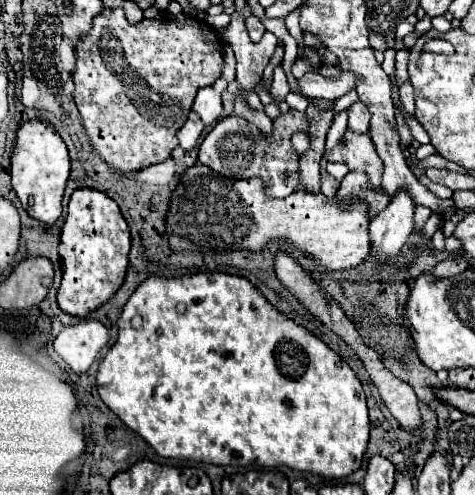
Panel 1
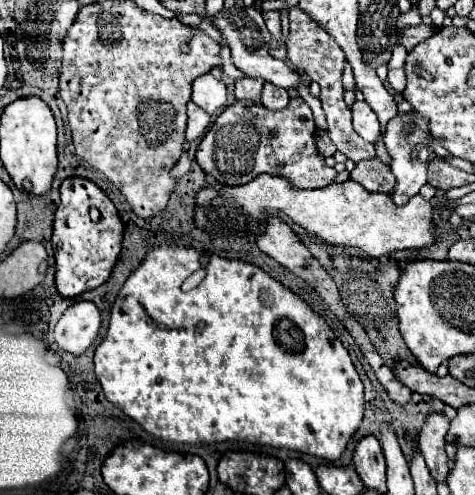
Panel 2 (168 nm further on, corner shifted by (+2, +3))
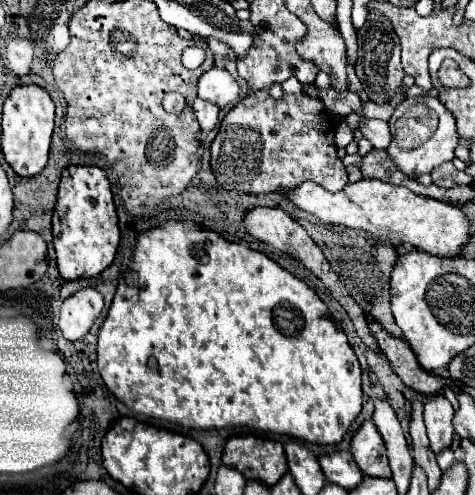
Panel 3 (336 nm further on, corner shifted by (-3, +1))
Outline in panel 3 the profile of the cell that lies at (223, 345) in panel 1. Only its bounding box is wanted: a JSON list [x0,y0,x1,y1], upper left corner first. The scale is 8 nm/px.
[98,221,362,445]

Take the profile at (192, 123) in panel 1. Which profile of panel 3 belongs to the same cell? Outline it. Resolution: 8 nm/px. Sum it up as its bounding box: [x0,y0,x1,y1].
[192,99,220,131]

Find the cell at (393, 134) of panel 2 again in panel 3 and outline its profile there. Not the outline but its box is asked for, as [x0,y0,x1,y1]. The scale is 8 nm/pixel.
[386,97,458,179]

